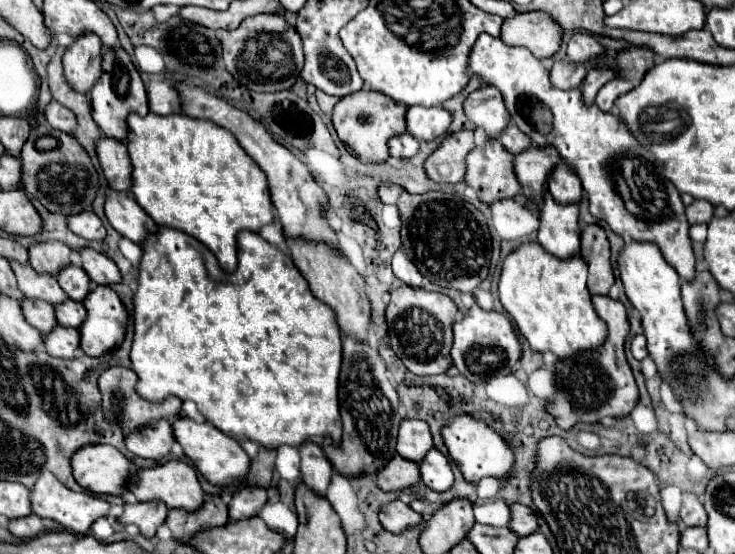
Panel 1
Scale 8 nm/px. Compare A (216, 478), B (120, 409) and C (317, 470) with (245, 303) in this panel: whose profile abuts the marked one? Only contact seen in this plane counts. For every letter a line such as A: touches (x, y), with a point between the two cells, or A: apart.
A: touches (222, 431)
B: touches (143, 397)
C: touches (309, 441)

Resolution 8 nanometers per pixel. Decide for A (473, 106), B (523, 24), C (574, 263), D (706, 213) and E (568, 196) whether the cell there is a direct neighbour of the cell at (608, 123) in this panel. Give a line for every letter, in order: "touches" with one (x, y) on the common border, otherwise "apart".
A: touches (502, 99)
B: touches (522, 47)
C: apart
D: touches (686, 216)
E: touches (574, 173)

